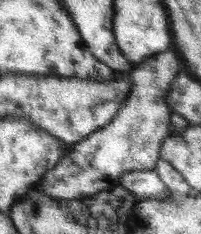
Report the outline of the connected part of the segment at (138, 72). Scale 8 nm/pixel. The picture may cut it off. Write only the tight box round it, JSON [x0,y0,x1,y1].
[31,51,182,200]

